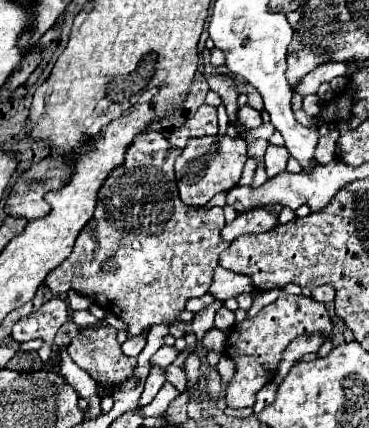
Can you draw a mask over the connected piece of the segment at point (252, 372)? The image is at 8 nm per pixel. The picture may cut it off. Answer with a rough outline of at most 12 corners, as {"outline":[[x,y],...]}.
{"outline":[[286,291],[228,331],[232,409],[254,407],[286,345],[332,333],[322,303]]}

